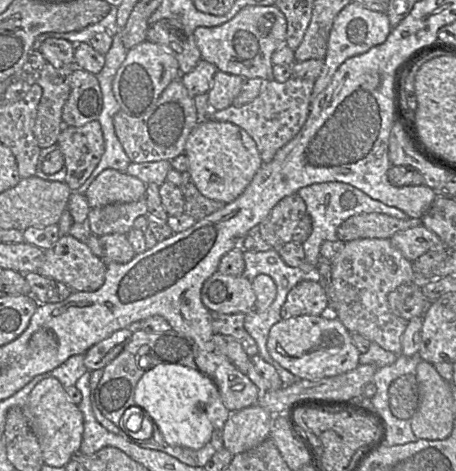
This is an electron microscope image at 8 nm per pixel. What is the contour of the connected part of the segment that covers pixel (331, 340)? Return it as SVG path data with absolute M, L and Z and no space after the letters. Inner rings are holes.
M301 315L281 319L268 335L267 349L271 357L299 380L321 380L354 370L360 352L351 333L336 317Z

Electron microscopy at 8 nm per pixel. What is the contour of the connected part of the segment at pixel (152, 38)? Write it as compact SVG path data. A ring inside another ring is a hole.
M164 18L149 25L146 40L172 53L179 63L180 73L186 74L201 60L193 31L176 19Z

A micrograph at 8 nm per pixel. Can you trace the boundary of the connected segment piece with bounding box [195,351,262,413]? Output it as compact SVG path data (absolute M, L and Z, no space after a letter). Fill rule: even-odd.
M199 351L195 362L198 370L214 381L223 404L231 413L257 404L262 392L228 358Z

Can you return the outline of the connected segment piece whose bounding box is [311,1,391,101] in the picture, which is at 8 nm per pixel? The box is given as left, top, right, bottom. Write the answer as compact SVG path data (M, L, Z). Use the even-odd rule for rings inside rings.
M354 1L346 5L333 21L323 60L323 69L314 82L311 101L328 86L335 71L346 59L363 54L372 47L383 43L390 31L391 26L386 13L369 10Z

